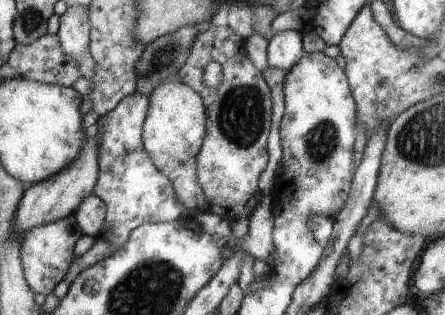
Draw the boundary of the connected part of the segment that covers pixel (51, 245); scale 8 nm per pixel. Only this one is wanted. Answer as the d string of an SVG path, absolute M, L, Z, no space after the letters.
M69 215L64 219L32 228L24 236L20 246L20 259L24 277L34 294L41 293L45 296L51 294L53 288L65 278L67 270L70 270L71 260L73 260L73 246L83 236L83 233L75 217Z

